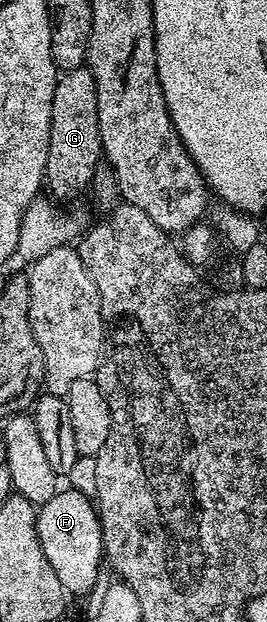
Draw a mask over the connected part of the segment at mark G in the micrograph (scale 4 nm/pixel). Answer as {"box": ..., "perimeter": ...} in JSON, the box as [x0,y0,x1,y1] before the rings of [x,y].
{"box":[46,68,102,198],"perimeter":[[[87,68],[69,70],[61,73],[54,88],[52,123],[50,124],[50,148],[48,149],[48,169],[46,171],[47,189],[52,189],[51,197],[72,198],[89,189],[92,185],[94,168],[102,161],[100,133],[98,132],[98,92],[92,71]]]}

